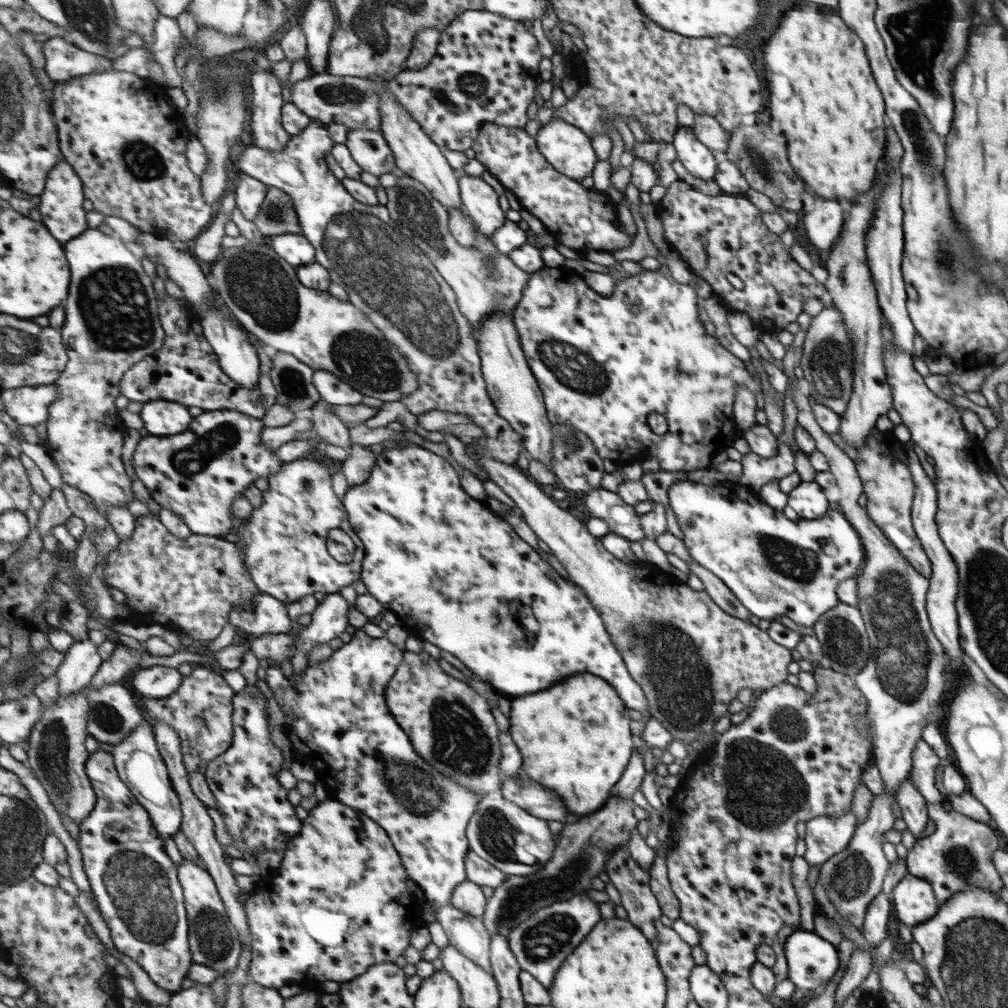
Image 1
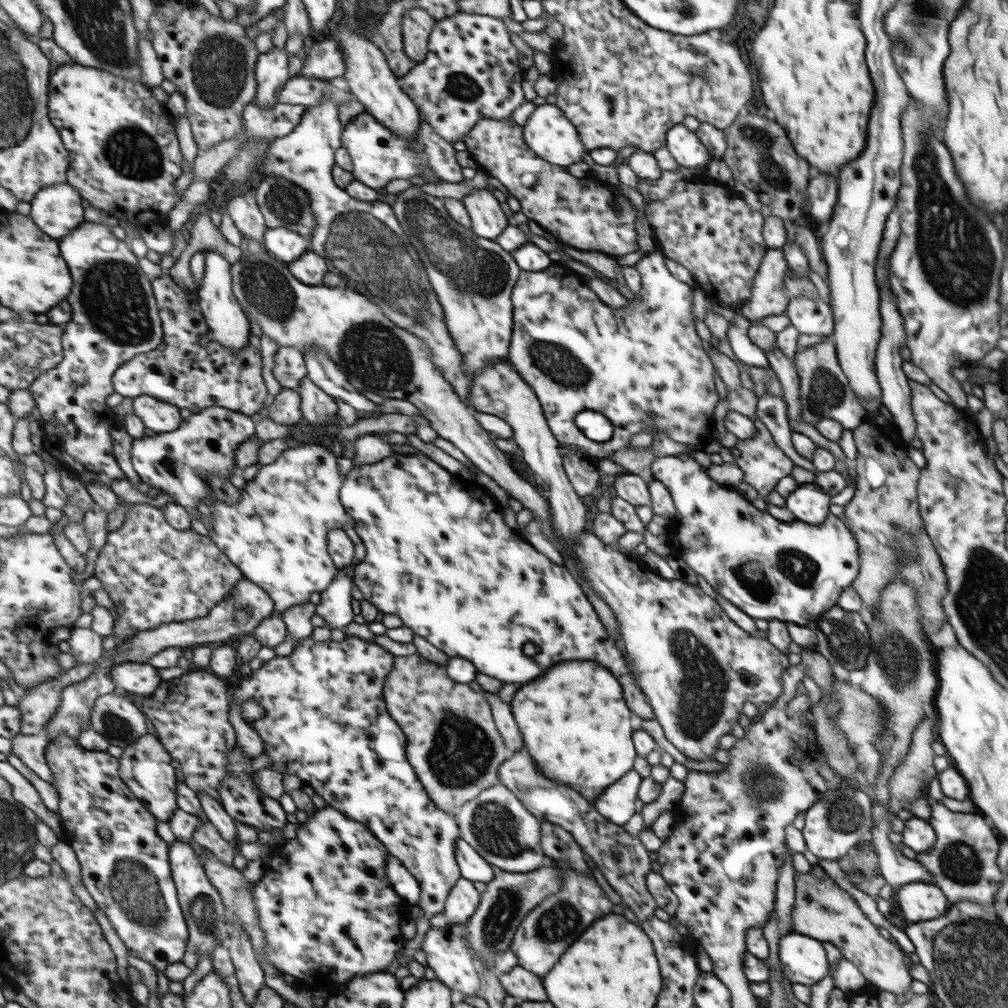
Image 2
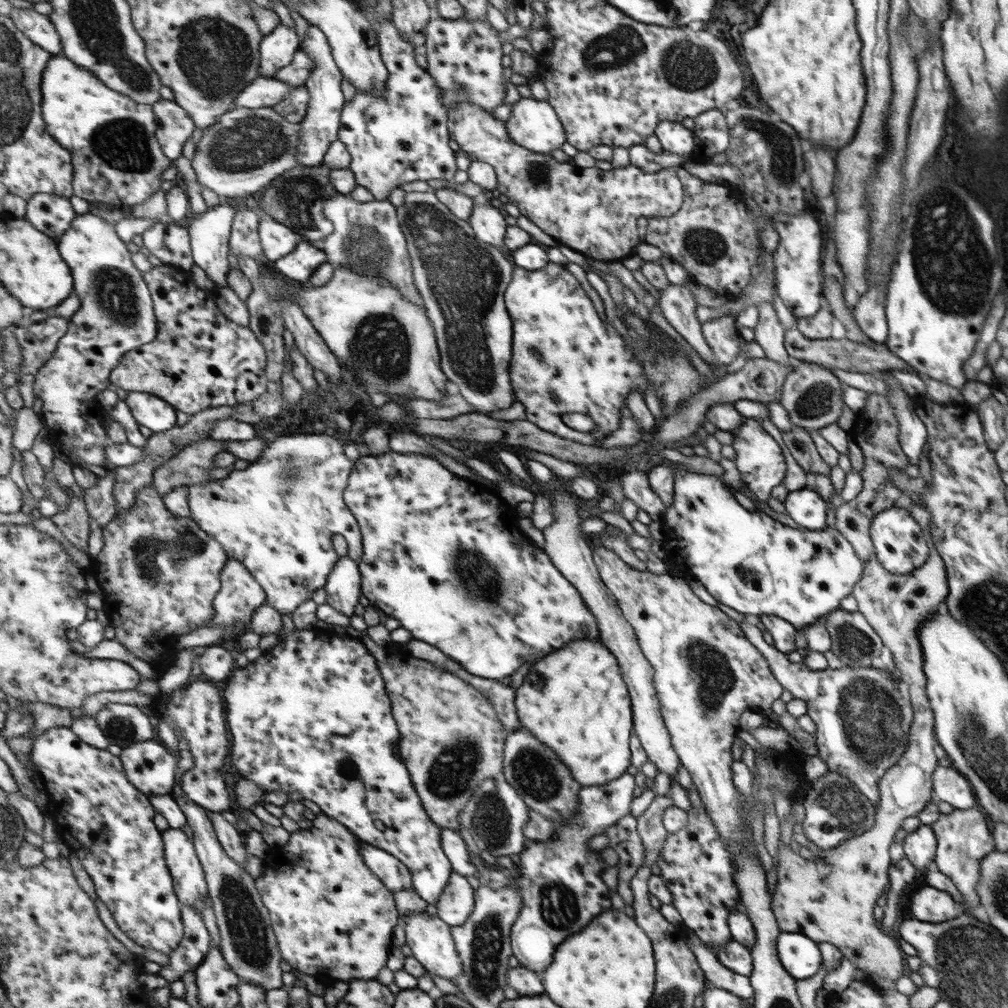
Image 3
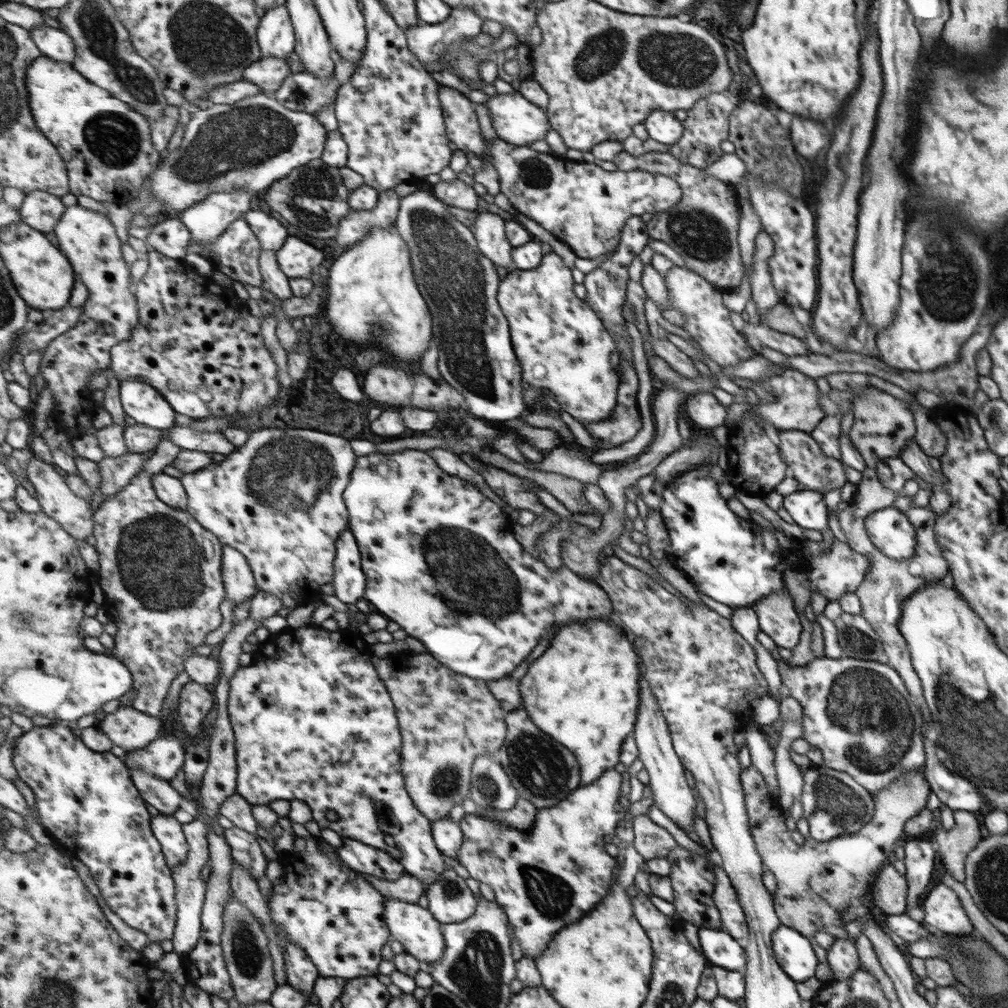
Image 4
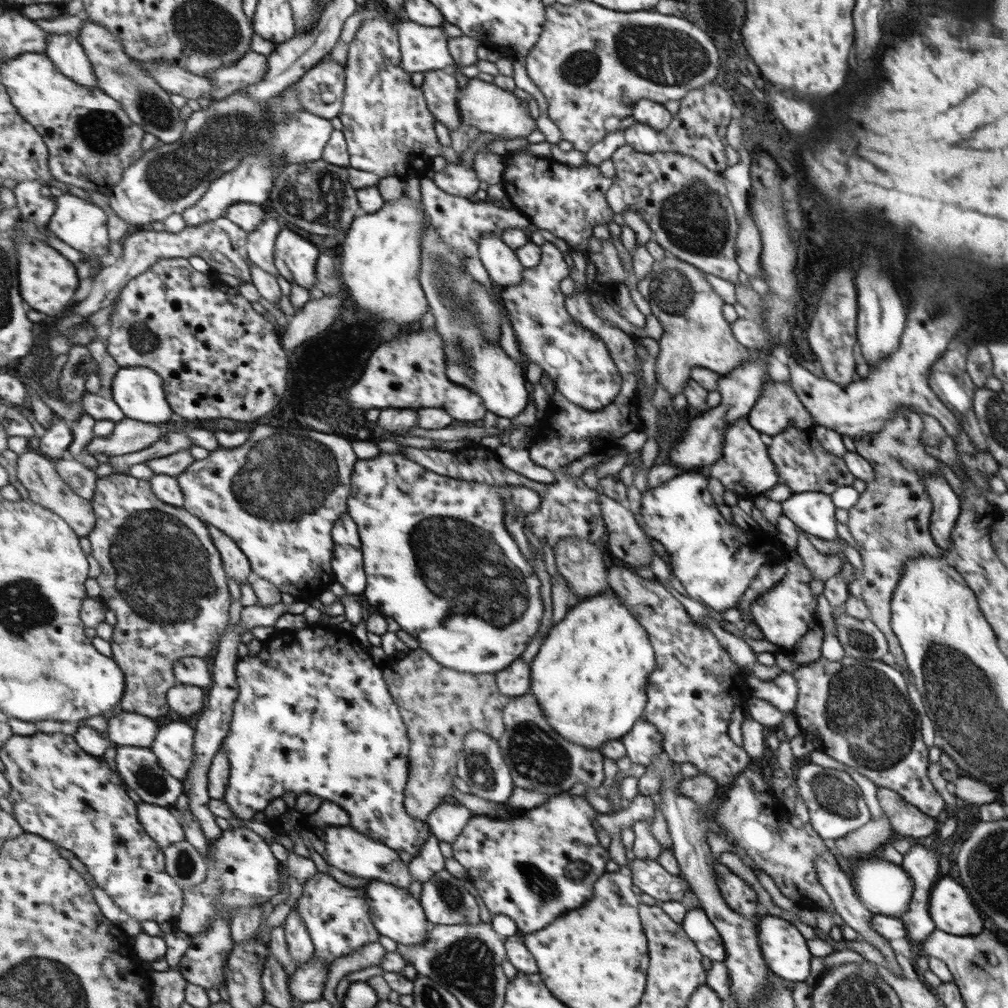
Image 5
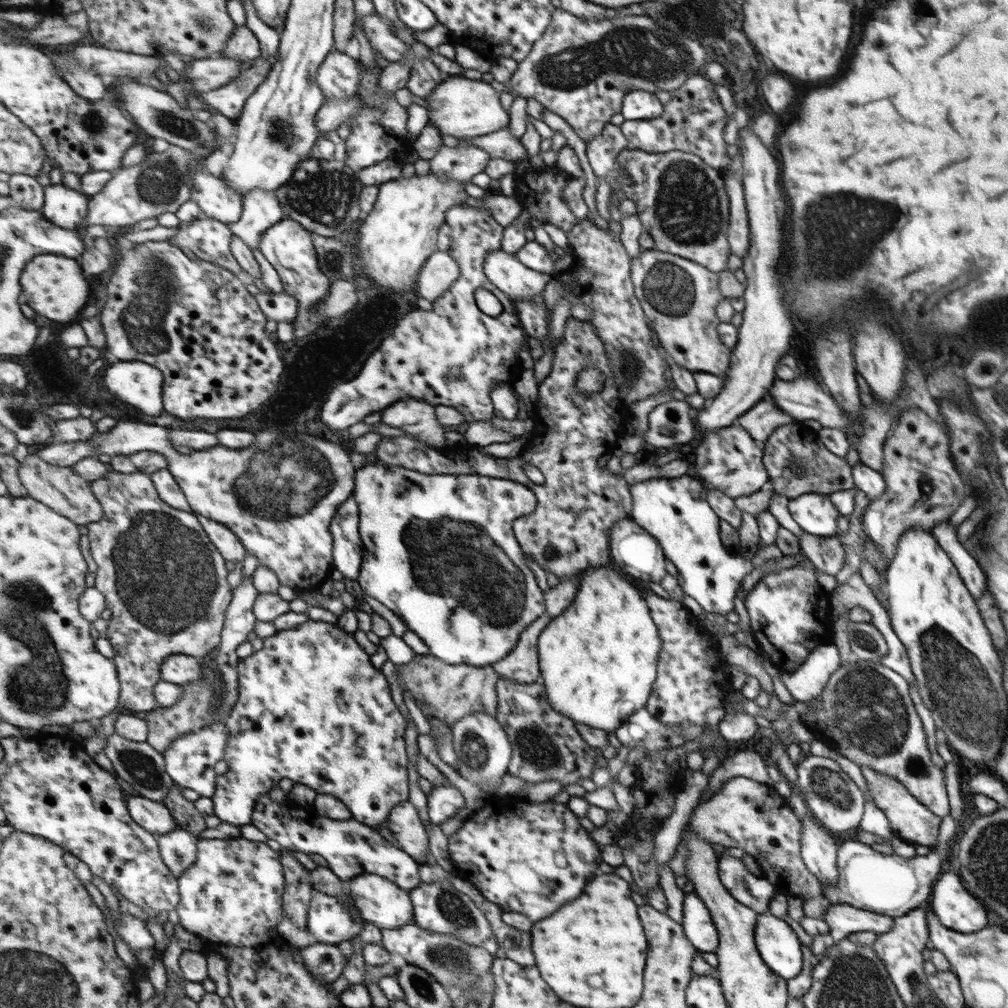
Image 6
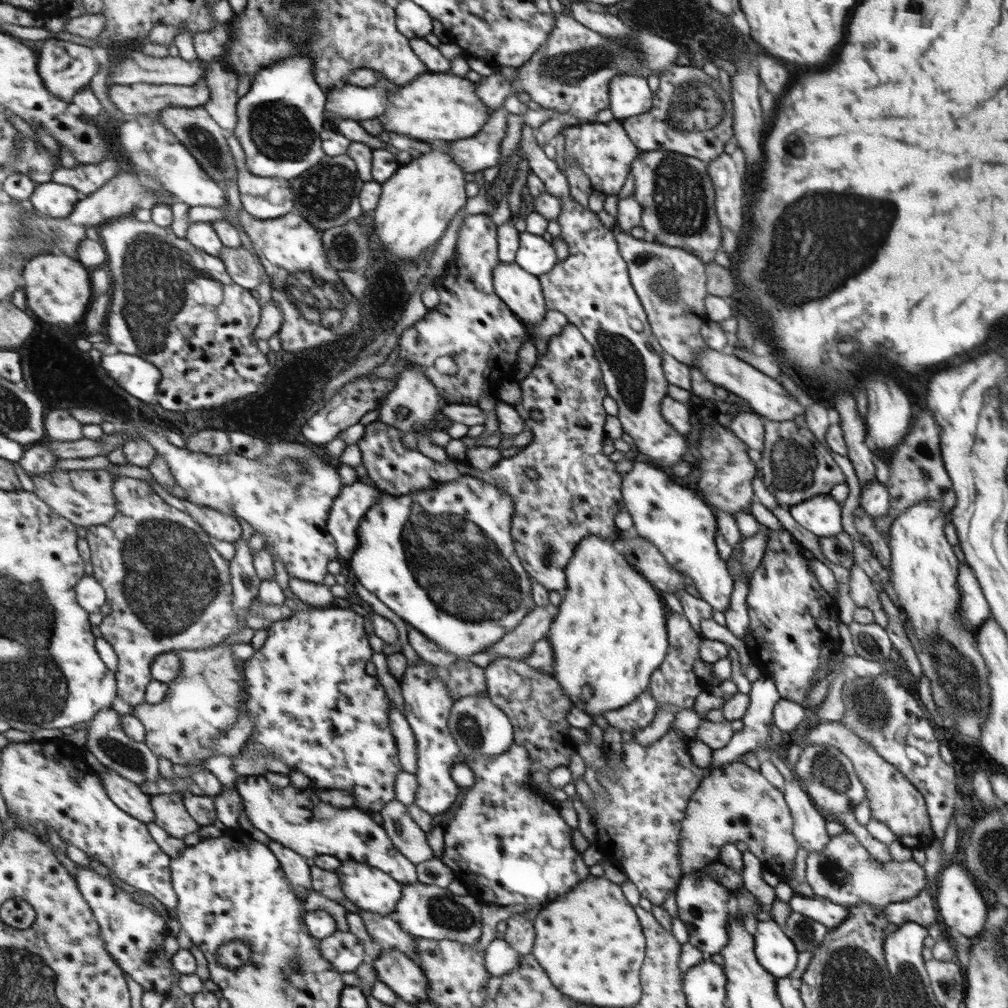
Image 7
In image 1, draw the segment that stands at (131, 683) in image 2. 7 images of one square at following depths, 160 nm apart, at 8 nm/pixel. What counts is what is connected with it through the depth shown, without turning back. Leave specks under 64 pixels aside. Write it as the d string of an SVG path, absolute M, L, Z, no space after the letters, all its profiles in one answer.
M153 665L133 673L133 688L149 699L162 699L175 694L183 684L183 673L169 666Z

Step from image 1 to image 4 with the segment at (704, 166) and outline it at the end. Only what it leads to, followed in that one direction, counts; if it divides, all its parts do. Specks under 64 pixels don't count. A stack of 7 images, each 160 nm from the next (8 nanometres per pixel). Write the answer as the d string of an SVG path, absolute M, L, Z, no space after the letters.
M663 110L651 111L643 124L648 137L660 144L675 144L683 132L682 122Z

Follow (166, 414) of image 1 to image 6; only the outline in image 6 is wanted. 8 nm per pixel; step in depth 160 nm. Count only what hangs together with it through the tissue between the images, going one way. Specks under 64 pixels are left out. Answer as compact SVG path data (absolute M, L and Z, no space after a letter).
M119 361L104 373L105 387L121 401L143 410L149 416L161 416L164 405L164 372L142 361Z

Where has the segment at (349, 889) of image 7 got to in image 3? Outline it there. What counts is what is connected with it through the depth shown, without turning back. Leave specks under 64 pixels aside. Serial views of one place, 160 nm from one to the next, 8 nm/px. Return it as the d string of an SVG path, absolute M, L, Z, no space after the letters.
M409 913L402 916L403 927L407 936L407 946L412 950L412 956L421 961L430 975L437 975L453 981L464 973L460 952L456 948L452 926L438 916L425 913Z

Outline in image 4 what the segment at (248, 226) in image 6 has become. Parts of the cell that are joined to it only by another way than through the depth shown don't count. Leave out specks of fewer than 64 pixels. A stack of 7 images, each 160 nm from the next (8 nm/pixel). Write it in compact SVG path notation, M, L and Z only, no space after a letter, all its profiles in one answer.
M262 249L260 256L261 276L265 288L272 293L278 300L293 300L295 294L291 290L289 276L281 270L278 263L277 250Z

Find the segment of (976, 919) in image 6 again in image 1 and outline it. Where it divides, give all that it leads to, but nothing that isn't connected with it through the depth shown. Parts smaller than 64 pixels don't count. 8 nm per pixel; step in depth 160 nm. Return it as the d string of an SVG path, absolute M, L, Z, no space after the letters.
M905 874L891 890L891 905L903 924L924 923L939 911L939 902L928 881Z

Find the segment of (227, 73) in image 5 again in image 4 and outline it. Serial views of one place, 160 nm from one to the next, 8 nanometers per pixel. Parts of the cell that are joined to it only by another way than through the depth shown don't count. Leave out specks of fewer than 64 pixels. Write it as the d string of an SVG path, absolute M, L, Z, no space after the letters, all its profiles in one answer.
M262 57L245 69L244 79L258 84L261 92L266 95L275 95L294 72L287 59Z

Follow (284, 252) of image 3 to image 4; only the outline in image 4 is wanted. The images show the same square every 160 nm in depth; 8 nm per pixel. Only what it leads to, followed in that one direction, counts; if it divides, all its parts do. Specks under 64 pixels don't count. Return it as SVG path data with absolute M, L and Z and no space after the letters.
M250 209L245 218L265 250L281 250L290 237L289 230L277 220L277 217L273 218L259 209Z

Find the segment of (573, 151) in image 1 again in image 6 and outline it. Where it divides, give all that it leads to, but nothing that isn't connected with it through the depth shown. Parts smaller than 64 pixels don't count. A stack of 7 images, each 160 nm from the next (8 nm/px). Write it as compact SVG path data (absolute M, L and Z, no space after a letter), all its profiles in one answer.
M449 75L435 92L425 98L429 104L429 123L433 123L441 135L454 136L459 141L503 130L509 126L511 116L503 110L499 96L499 92L487 82Z

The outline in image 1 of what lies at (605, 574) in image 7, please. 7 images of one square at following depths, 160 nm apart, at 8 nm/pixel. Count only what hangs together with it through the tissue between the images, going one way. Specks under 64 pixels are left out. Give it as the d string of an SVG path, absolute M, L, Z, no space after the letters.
M593 673L589 674L575 674L567 680L561 680L561 684L555 684L551 688L551 692L539 692L539 694L529 694L529 696L519 696L514 698L510 702L509 711L509 726L510 733L517 743L519 750L523 757L522 771L527 772L533 780L545 784L547 788L553 788L553 792L557 792L561 796L561 800L565 800L565 808L569 808L569 814L572 817L585 816L585 814L593 814L598 809L601 809L606 803L607 799L611 796L613 790L613 784L617 782L627 760L631 759L631 750L633 750L633 744L631 744L631 734L629 734L629 716L627 716L627 708L620 699L616 689L612 687L603 677L593 676Z

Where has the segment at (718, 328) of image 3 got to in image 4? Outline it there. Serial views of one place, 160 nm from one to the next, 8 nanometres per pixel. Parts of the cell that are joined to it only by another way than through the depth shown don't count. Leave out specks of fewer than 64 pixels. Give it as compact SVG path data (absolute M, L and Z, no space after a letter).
M677 267L667 276L667 280L673 280L675 284L669 284L669 291L675 292L672 309L677 310L683 316L681 329L693 338L702 352L715 364L721 368L733 367L736 364L744 363L753 356L750 348L745 346L741 340L739 331L731 326L729 322L729 312L725 310L727 306L721 304L721 294L715 292L710 282L705 282L702 276L690 271L687 267Z

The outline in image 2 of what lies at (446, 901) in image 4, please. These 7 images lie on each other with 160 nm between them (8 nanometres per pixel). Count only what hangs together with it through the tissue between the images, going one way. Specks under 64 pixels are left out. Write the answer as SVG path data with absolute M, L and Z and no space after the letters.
M462 876L451 891L445 908L445 918L451 923L467 925L481 903L481 896L473 881Z

